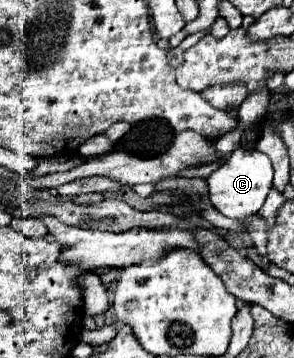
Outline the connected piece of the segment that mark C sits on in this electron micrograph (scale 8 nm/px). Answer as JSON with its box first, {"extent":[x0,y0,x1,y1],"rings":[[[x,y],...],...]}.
{"extent":[206,148,273,219],"rings":[[[238,148],[206,179],[210,203],[230,219],[245,219],[257,213],[272,187],[273,167],[269,157],[256,149]]]}

